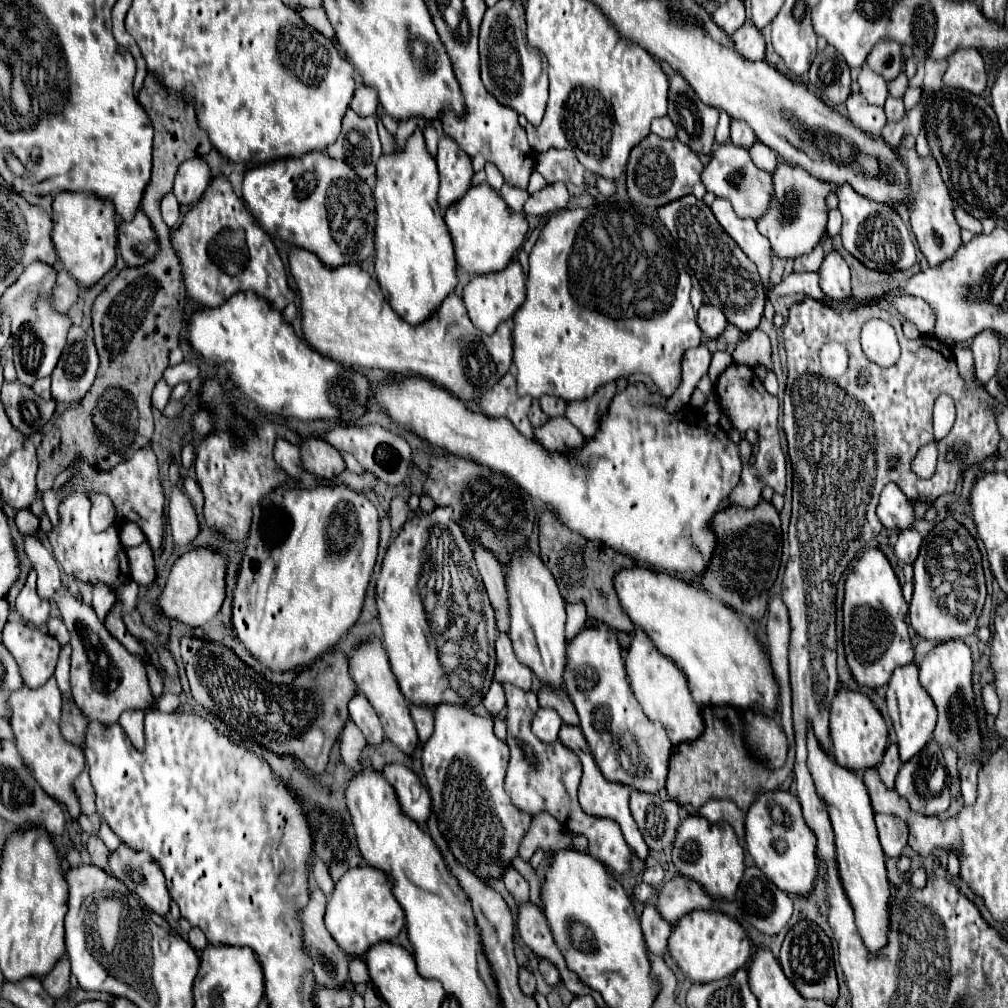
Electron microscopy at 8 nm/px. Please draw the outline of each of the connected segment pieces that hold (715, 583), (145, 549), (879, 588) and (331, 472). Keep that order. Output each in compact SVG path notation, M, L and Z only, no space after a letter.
M761 501L753 509L725 507L711 519L711 529L715 531L717 543L711 563L705 571L689 581L693 585L709 591L713 597L731 605L735 611L759 621L767 611L769 591L777 579L779 559L781 559L781 519L775 507Z
M147 541L137 547L125 549L131 569L131 579L139 585L151 585L155 581L155 565L153 565L153 551Z
M865 549L845 579L843 649L851 677L859 685L883 687L893 669L913 661L913 643L905 621L909 607L903 601L899 579L881 549Z
M309 437L299 445L303 465L307 473L321 479L333 479L345 471L345 461L337 449L333 449L321 437Z

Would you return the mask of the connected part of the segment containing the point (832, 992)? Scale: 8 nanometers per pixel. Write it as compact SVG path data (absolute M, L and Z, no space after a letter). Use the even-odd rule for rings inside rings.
M799 921L789 929L789 933L785 935L783 947L781 947L779 965L785 973L785 977L795 985L795 989L803 997L807 997L807 999L819 997L827 1005L835 1005L835 1001L839 997L839 989L837 989L837 975L835 975L835 967L833 967L831 941L817 923Z

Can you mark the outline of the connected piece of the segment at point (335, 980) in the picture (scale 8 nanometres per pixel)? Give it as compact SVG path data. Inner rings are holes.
M315 889L299 917L305 933L303 945L309 949L309 955L315 961L315 983L317 987L335 989L349 981L349 957L335 945L335 941L331 941L323 925L325 905L327 897L323 891Z

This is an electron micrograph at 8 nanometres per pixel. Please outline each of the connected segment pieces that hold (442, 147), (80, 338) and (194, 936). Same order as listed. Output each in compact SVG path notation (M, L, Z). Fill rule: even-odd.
M443 135L439 139L437 151L437 169L439 169L439 207L447 209L455 201L459 201L467 189L471 187L473 167L467 153L459 149L451 137Z
M71 325L67 345L51 375L51 393L55 401L79 401L95 381L97 369L99 357L93 339L79 325Z
M191 929L189 931L189 943L191 943L191 947L193 949L197 949L197 951L203 951L205 947L207 947L207 937L199 931L199 929Z

